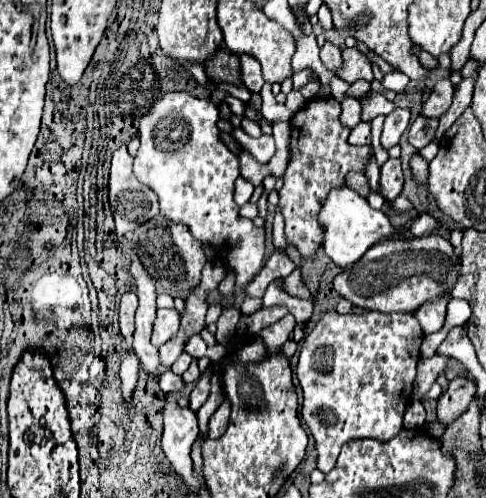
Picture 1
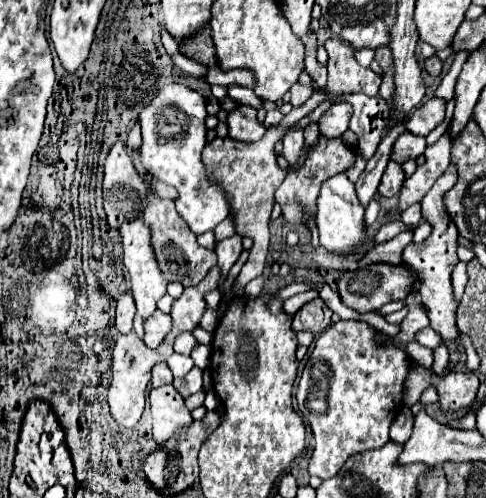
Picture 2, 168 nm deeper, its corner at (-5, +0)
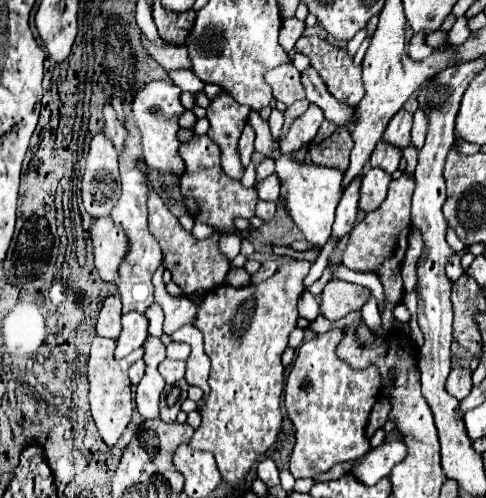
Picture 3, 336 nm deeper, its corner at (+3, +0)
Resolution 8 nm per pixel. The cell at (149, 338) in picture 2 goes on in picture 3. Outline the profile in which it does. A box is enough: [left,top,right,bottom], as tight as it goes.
[114,313,148,359]

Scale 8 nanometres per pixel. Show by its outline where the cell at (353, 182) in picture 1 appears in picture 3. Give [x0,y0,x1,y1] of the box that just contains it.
[308,121,352,173]

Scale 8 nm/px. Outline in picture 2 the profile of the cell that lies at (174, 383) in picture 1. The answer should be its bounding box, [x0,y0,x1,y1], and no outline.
[152,363,174,387]

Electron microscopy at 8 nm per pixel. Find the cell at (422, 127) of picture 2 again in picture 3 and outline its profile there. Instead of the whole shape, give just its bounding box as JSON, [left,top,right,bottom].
[382,109,412,149]

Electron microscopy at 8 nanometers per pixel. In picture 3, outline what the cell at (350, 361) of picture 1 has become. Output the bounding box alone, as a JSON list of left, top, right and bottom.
[284,329,382,479]

